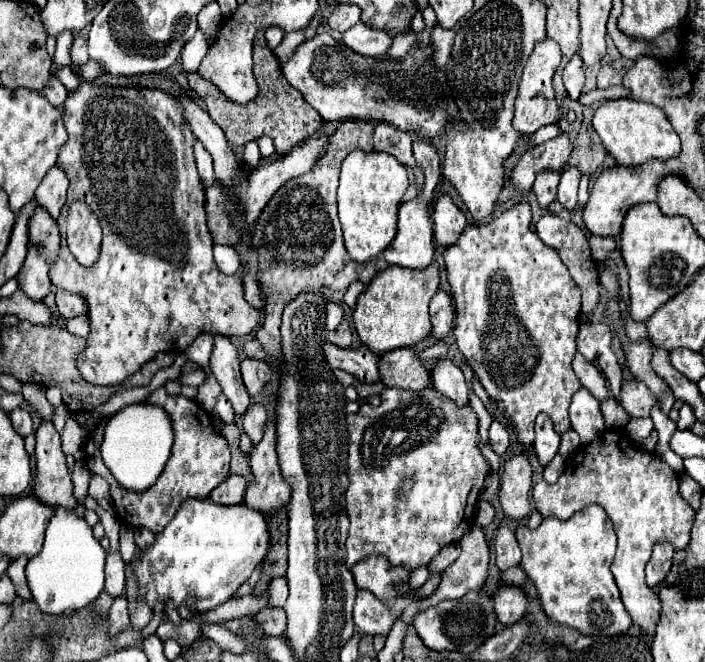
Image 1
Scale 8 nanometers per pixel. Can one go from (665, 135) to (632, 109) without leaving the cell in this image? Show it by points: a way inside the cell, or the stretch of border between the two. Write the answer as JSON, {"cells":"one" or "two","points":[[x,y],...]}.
{"cells":"one","points":[[662,136]]}

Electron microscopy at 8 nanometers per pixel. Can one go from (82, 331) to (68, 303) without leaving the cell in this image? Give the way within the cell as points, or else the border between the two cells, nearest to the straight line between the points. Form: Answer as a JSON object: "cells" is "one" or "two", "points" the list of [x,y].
{"cells":"two","points":[[65,319],[71,319],[86,314]]}

